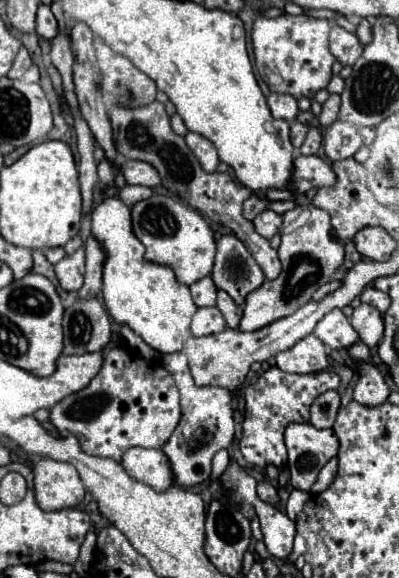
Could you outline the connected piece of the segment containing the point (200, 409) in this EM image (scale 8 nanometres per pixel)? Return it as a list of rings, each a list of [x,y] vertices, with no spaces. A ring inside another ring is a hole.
[[[183,353],[163,355],[163,367],[173,375],[179,393],[181,393],[181,421],[175,433],[163,445],[163,453],[167,455],[173,471],[173,483],[181,487],[193,487],[209,479],[211,473],[211,457],[219,451],[229,447],[233,441],[233,409],[231,409],[231,393],[223,387],[197,387]],[[179,437],[183,443],[179,443]]]

